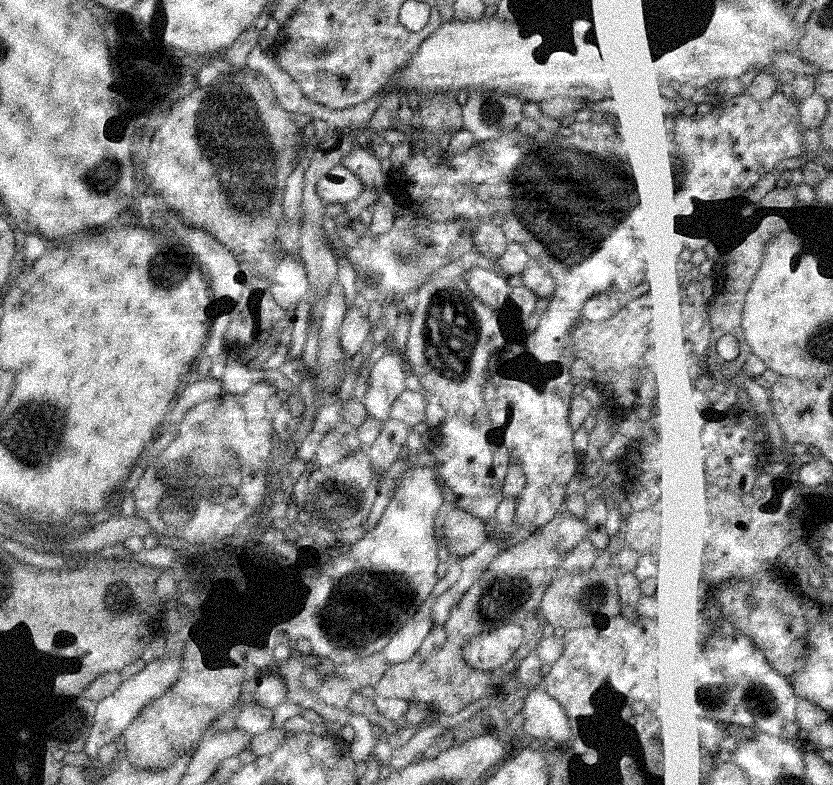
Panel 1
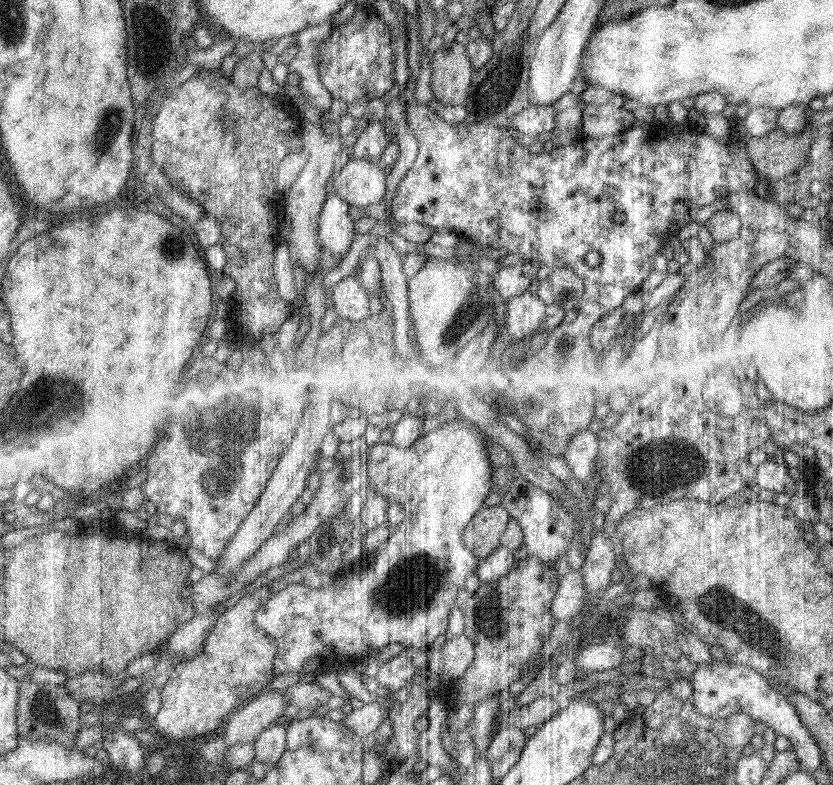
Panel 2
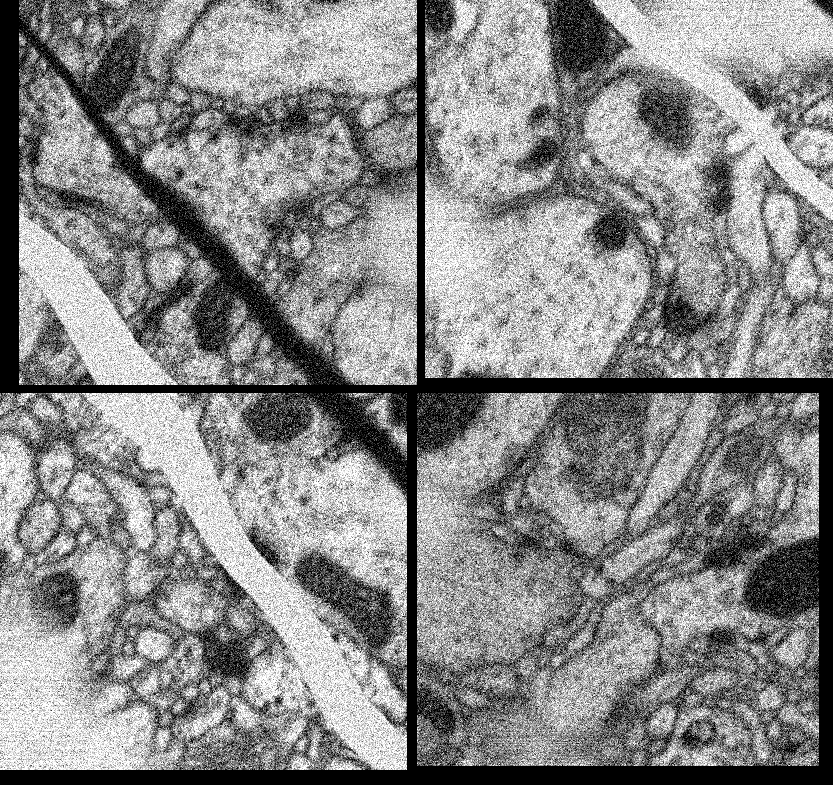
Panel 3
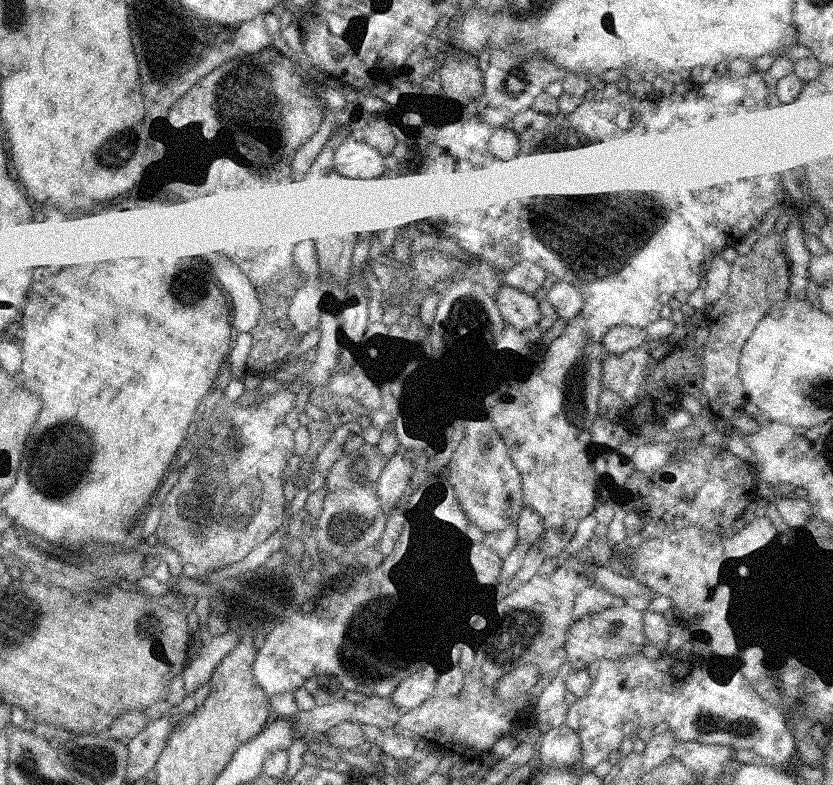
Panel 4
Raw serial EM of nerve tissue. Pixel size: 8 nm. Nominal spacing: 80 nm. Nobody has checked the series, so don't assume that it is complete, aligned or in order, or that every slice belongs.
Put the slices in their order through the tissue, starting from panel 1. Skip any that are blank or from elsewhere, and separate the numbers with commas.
1, 4, 3, 2

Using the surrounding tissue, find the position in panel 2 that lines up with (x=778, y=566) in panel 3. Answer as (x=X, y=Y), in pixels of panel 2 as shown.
(x=391, y=579)

